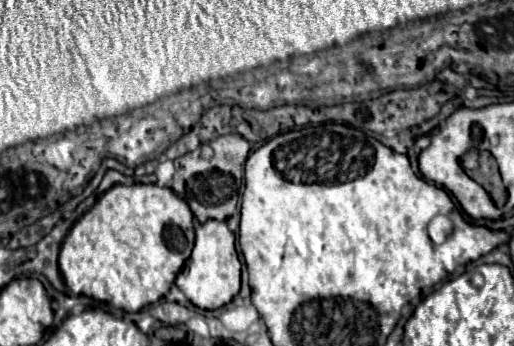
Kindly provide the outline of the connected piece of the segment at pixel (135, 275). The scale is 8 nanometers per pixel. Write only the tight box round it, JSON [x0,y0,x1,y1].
[58,183,194,313]

